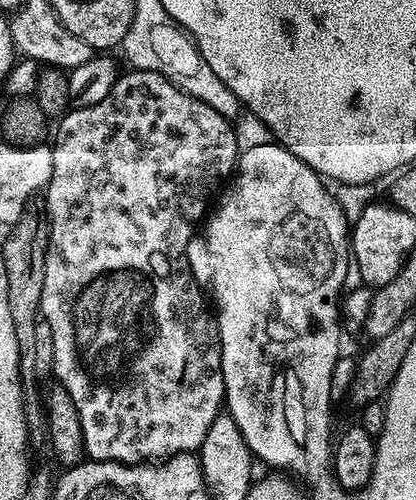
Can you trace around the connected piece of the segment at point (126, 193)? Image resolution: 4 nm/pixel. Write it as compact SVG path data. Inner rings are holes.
M134 69L128 72L128 75L123 73L118 76L104 100L88 107L76 106L58 120L56 127L59 128L56 131L54 128L52 179L45 190L49 238L45 253L41 315L53 333L54 378L67 390L69 397L73 397L73 405L77 405L79 410L84 452L92 460L101 463L147 465L152 461L172 459L175 455L198 452L205 441L205 433L209 433L209 425L213 425L225 403L219 321L205 298L203 288L191 276L187 250L197 231L195 222L208 214L221 188L234 176L241 152L237 149L232 120L221 117L217 109L209 109L205 101L197 101L197 97L177 89L177 85L157 73Z

